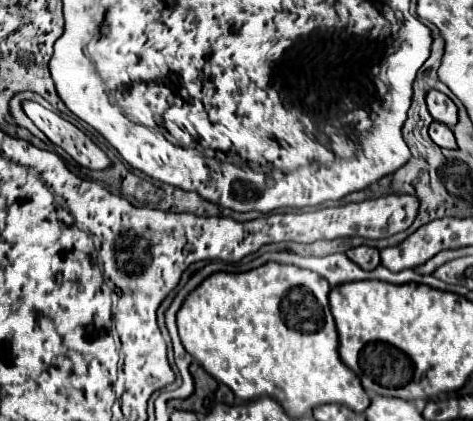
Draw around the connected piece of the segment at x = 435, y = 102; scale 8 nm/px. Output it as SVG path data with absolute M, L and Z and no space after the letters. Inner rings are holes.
M429 91L427 93L427 109L431 113L431 117L447 127L453 127L457 123L457 107L455 103L439 91Z

